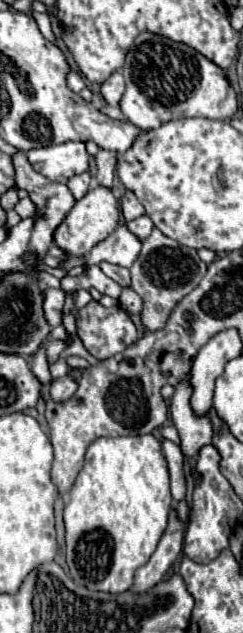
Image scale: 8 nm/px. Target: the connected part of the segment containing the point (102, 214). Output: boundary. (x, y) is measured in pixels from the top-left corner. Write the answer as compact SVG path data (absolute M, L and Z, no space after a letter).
M96 186L88 190L84 198L80 198L74 204L74 208L68 212L64 222L56 228L54 242L56 246L66 250L70 256L84 256L86 252L92 250L92 246L96 246L108 234L114 232L114 228L118 226L118 220L120 220L120 210L118 210L118 200L114 198L112 190L106 186Z

